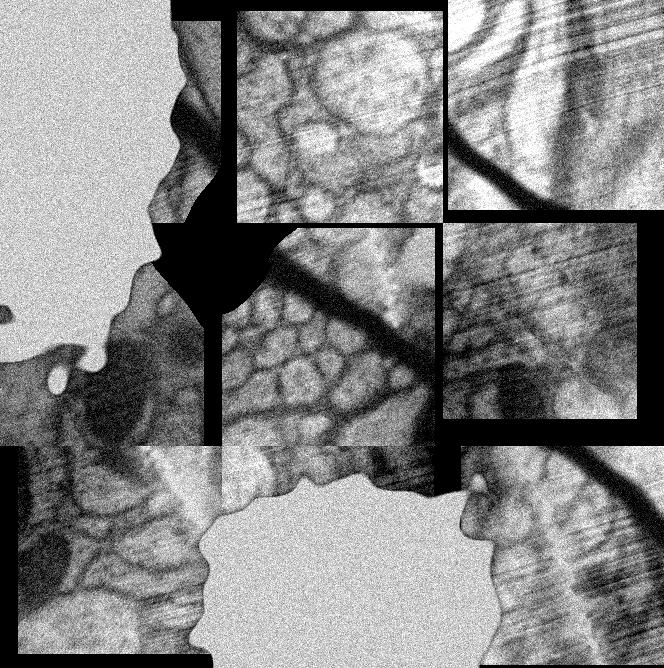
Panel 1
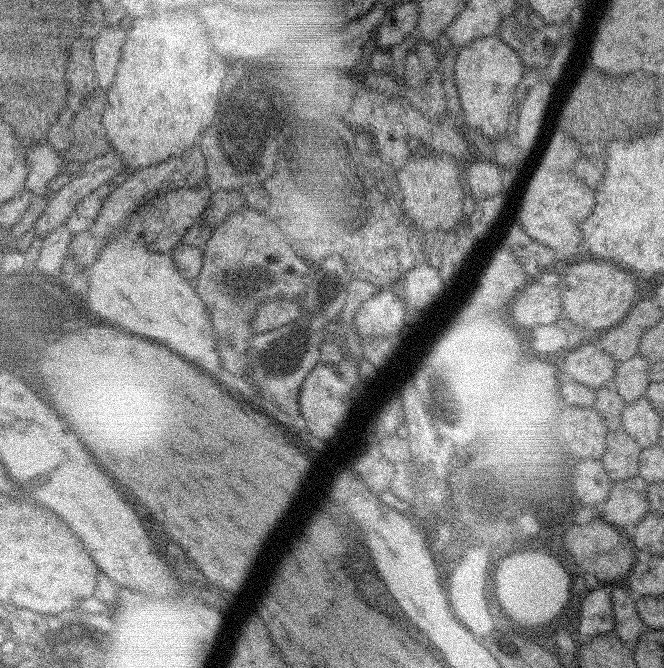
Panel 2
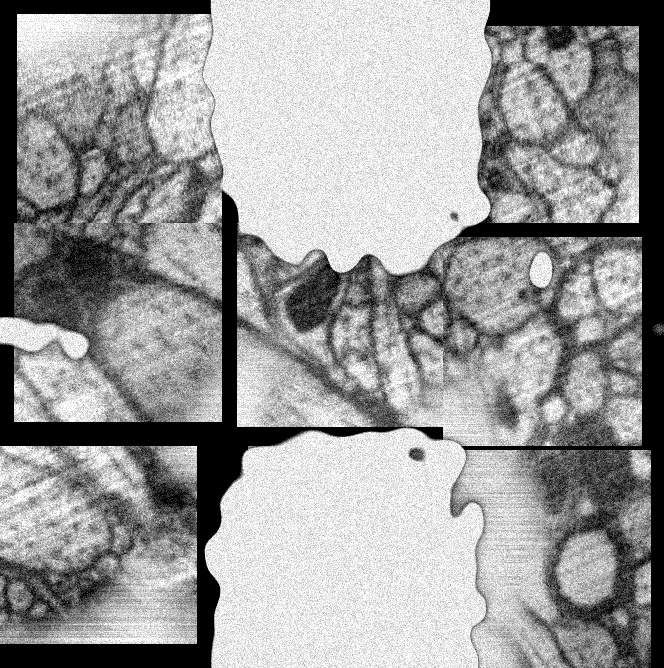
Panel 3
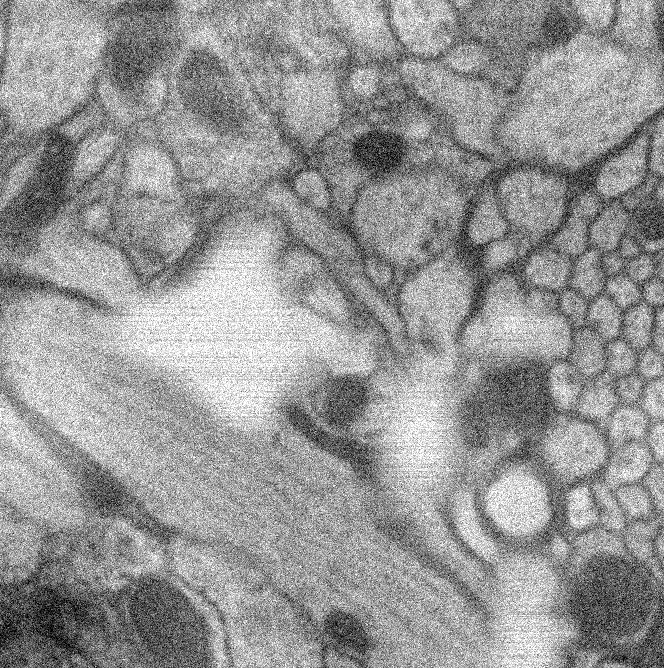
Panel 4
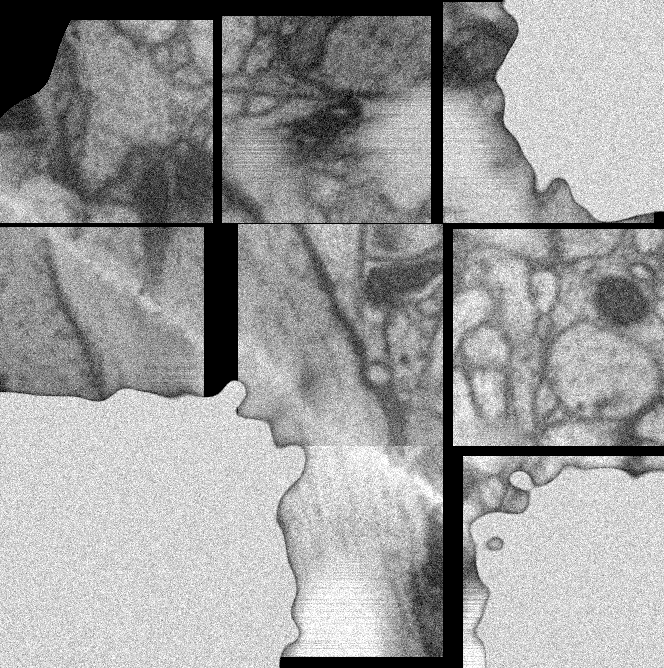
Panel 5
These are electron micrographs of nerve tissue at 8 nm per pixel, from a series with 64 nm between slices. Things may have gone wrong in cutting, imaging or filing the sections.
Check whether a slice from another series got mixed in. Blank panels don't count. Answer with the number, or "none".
none

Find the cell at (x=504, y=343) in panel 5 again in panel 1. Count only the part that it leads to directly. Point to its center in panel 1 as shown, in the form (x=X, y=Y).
(x=519, y=566)

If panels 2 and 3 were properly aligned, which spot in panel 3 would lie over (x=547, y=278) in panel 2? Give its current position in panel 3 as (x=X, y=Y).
(x=583, y=264)

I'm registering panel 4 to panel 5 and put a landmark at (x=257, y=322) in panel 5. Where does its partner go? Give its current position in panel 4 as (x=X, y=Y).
(x=102, y=395)

